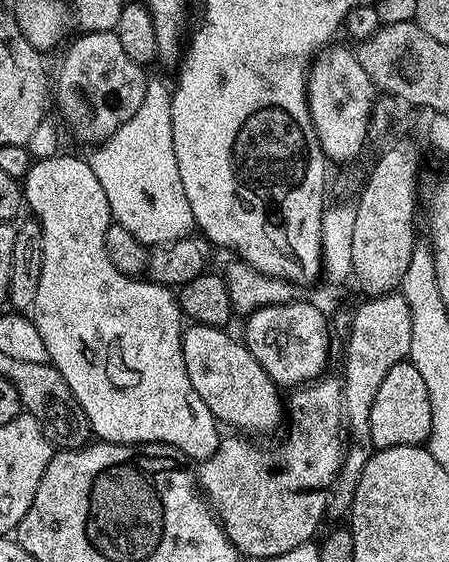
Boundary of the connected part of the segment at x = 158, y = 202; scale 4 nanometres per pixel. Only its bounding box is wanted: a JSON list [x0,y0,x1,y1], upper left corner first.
[89,84,193,247]

